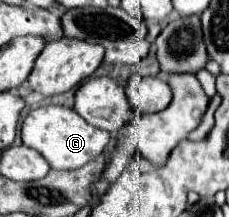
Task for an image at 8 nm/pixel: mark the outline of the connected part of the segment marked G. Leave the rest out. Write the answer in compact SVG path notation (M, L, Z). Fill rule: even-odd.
M40 106L34 108L20 128L22 144L40 152L52 170L76 170L98 158L110 142L110 132L88 124L80 114L66 106Z

